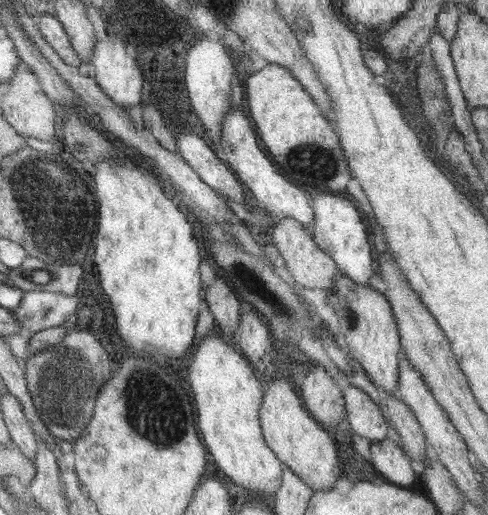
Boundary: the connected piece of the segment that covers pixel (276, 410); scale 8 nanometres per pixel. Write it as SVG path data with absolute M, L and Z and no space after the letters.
M276 379L268 383L266 399L262 405L262 427L268 445L274 449L276 457L294 471L304 483L310 483L310 487L318 491L330 491L334 489L334 483L342 475L340 459L338 459L338 445L330 437L324 425L314 419L314 415L306 409L306 403L302 401L302 393L296 393L300 389L294 389L288 379Z

